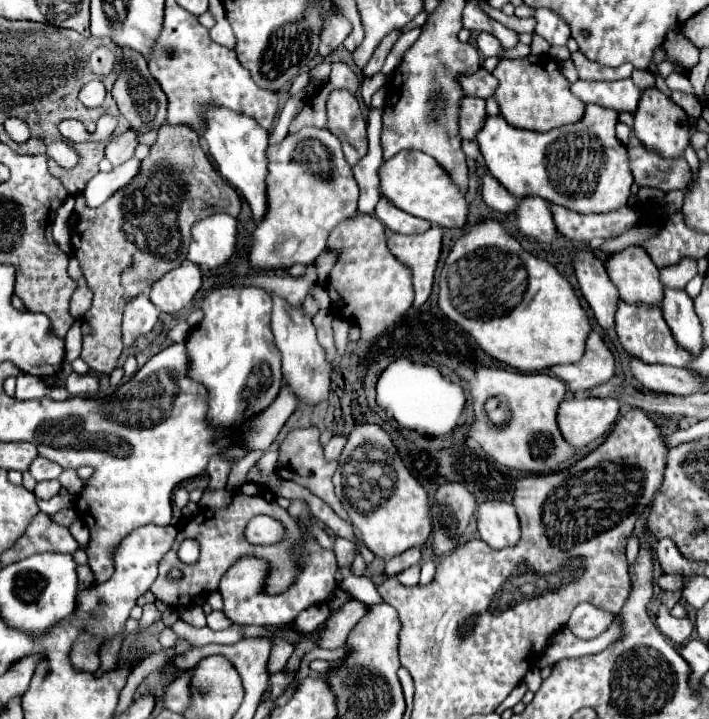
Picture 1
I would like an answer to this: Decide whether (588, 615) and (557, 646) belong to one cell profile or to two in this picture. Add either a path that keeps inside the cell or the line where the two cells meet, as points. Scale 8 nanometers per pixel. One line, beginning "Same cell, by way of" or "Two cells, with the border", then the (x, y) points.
Two cells, with the border (567, 626), (576, 637), (590, 640), (591, 638), (598, 637), (598, 635), (602, 635), (610, 627), (615, 616)

